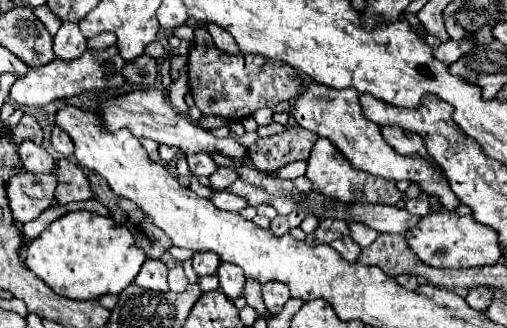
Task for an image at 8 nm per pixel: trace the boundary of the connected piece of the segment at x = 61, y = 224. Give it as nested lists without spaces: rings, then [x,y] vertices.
[[[71,211],[55,219],[29,247],[25,265],[57,295],[93,301],[103,295],[119,295],[137,277],[145,257],[133,245],[131,233],[115,225],[111,217],[91,211]]]

